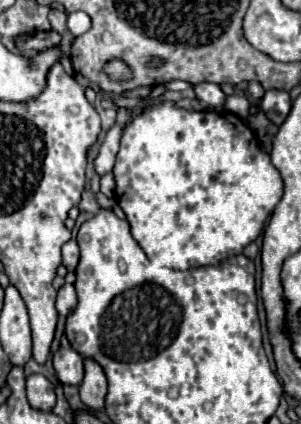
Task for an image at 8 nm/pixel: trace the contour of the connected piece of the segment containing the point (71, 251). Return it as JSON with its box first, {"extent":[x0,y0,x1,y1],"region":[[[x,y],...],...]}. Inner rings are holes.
{"extent":[62,240,80,272],"region":[[[68,240],[62,246],[62,260],[64,260],[64,266],[66,266],[68,272],[74,272],[76,270],[78,260],[80,260],[80,248],[78,248],[76,240]]]}

